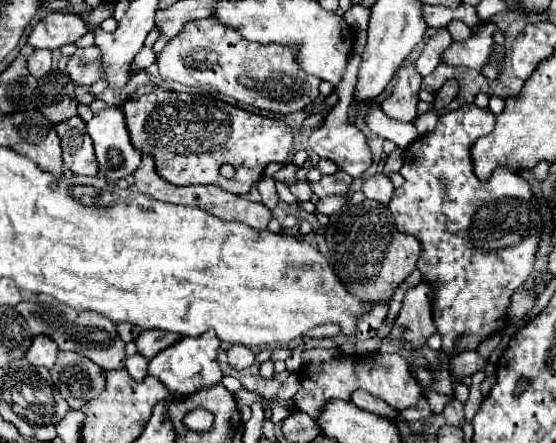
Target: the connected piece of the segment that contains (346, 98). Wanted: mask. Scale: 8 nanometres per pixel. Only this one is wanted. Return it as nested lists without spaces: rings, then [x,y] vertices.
[[[351,56],[349,60],[349,66],[345,70],[345,78],[341,80],[341,86],[337,86],[337,94],[339,94],[339,102],[337,106],[333,106],[327,116],[323,118],[321,126],[315,128],[309,136],[309,146],[311,150],[319,156],[319,158],[327,158],[327,160],[333,160],[339,170],[351,174],[353,178],[359,178],[363,176],[363,172],[369,168],[371,164],[371,152],[369,152],[369,146],[367,146],[367,140],[363,136],[363,132],[359,132],[353,124],[349,124],[349,104],[353,100],[353,88],[355,88],[355,82],[357,82],[357,72],[359,72],[359,56]]]

